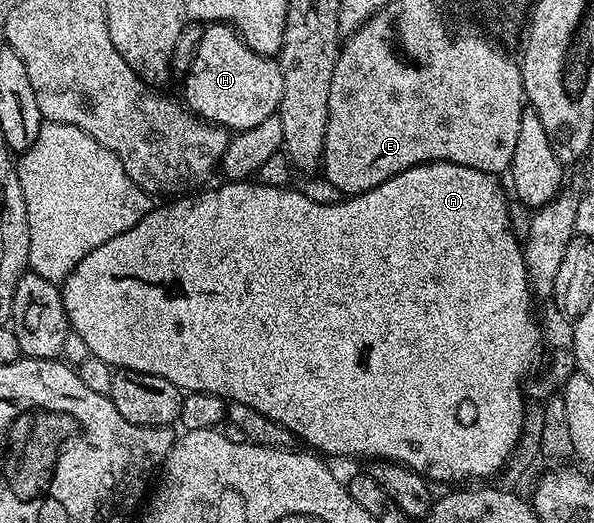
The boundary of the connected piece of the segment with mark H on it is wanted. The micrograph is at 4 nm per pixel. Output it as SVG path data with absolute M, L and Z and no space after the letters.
M210 23L202 31L205 32L197 43L197 56L194 57L193 64L189 67L189 76L185 79L184 106L198 119L215 123L233 133L257 127L259 121L267 121L267 117L278 114L283 97L280 62L276 58L252 51L227 23Z

